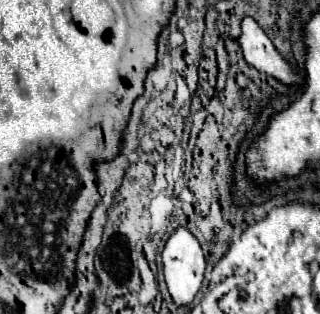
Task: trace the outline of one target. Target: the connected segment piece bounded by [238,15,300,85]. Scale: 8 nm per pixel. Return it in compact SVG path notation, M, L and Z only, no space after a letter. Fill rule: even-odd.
M250 15L242 17L240 29L242 29L242 33L240 33L238 43L240 43L246 63L250 63L252 67L256 67L258 71L262 71L266 75L276 77L284 85L300 85L300 77L278 55L272 41L266 37L262 27Z

